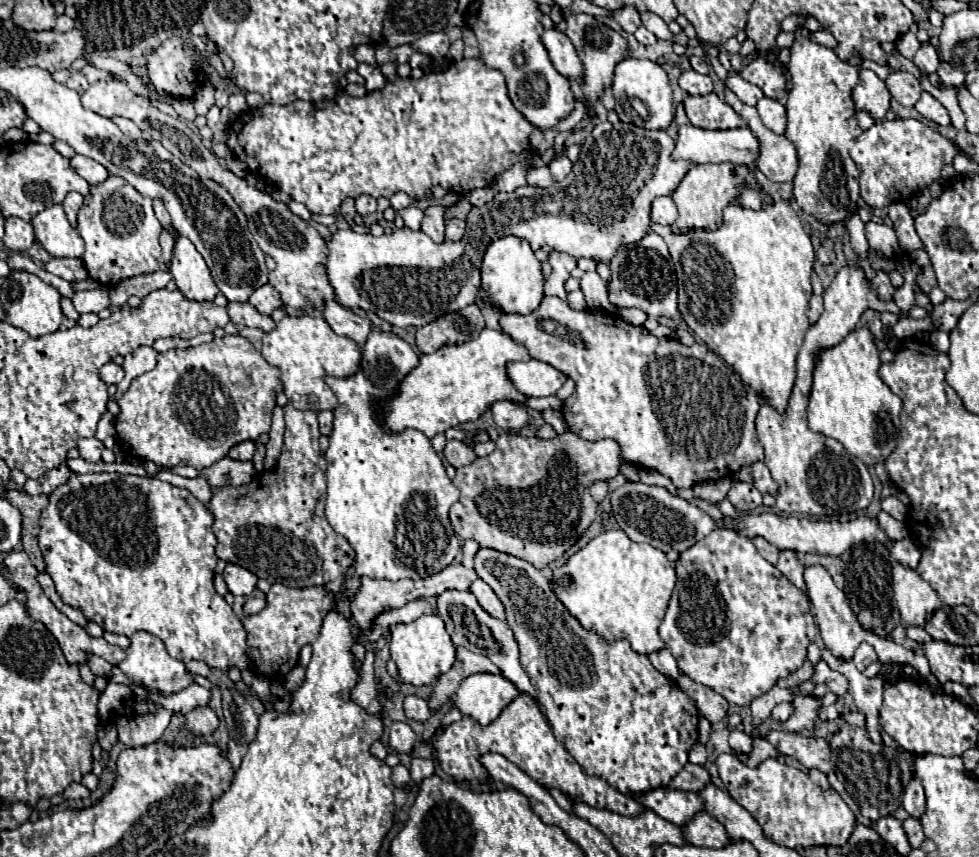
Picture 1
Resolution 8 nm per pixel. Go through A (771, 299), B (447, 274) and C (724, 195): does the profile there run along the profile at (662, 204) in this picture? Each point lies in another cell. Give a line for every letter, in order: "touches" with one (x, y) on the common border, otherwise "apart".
A: touches (660, 224)
B: touches (651, 204)
C: touches (675, 207)

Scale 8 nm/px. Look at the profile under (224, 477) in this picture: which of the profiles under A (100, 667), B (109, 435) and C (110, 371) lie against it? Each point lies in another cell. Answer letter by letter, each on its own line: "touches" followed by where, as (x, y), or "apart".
A: apart
B: apart
C: apart

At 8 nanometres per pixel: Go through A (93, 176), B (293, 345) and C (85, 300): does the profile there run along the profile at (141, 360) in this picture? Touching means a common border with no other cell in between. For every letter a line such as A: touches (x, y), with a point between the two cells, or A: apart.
A: apart
B: apart
C: apart

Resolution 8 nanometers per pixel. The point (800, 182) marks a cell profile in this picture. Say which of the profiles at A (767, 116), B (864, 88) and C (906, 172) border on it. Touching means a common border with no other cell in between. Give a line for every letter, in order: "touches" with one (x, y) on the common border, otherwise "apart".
A: touches (786, 119)
B: touches (853, 90)
C: touches (855, 164)

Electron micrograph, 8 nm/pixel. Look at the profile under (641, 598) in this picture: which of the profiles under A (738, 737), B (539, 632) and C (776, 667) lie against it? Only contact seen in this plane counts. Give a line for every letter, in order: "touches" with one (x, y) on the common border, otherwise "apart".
A: apart
B: touches (588, 629)
C: touches (667, 607)

